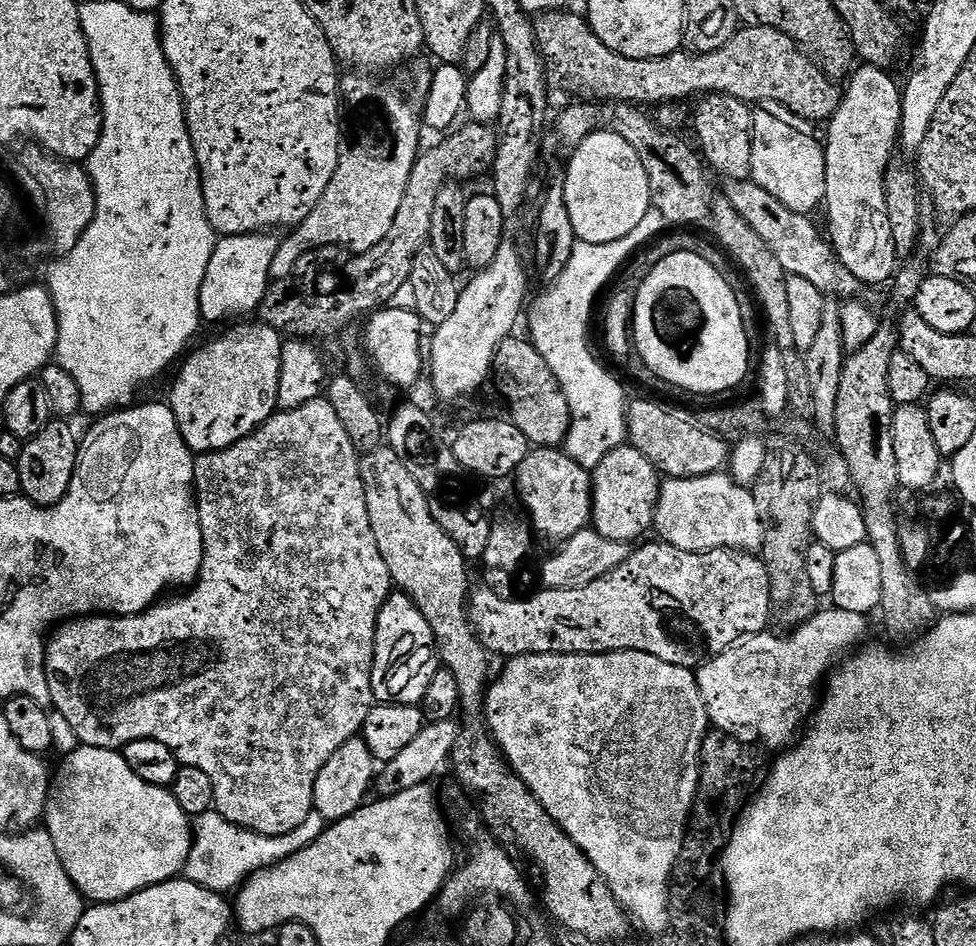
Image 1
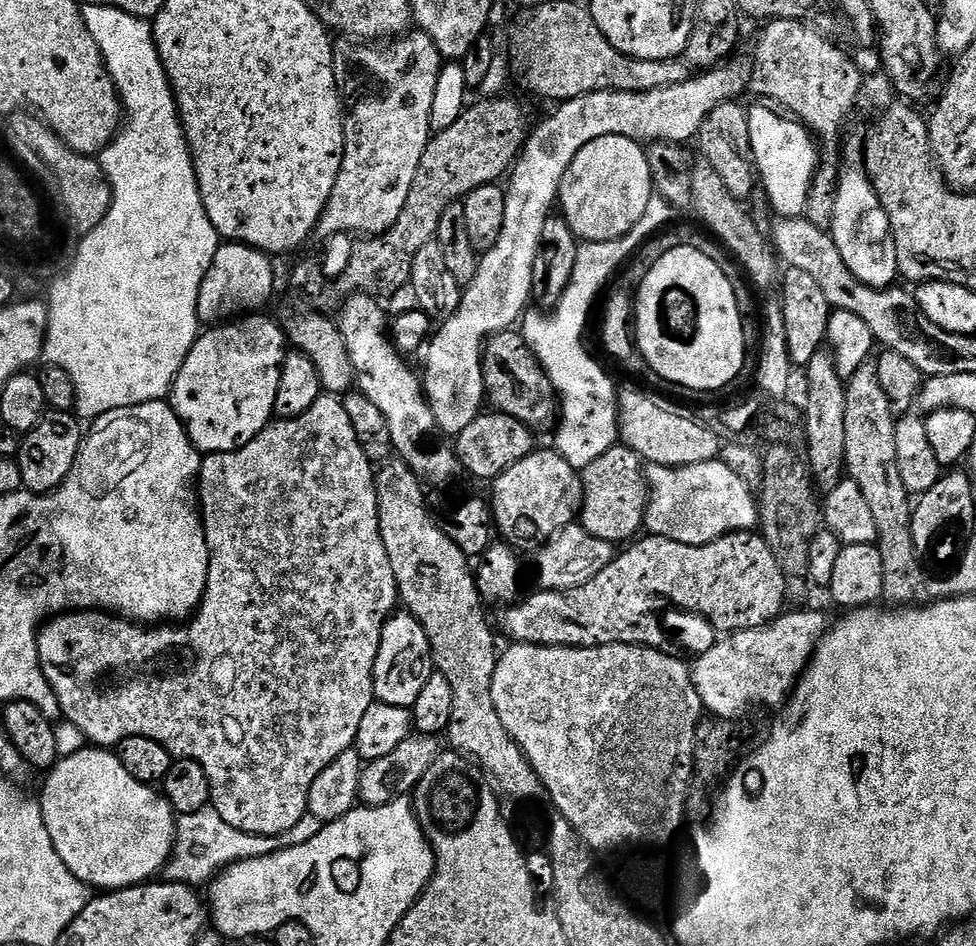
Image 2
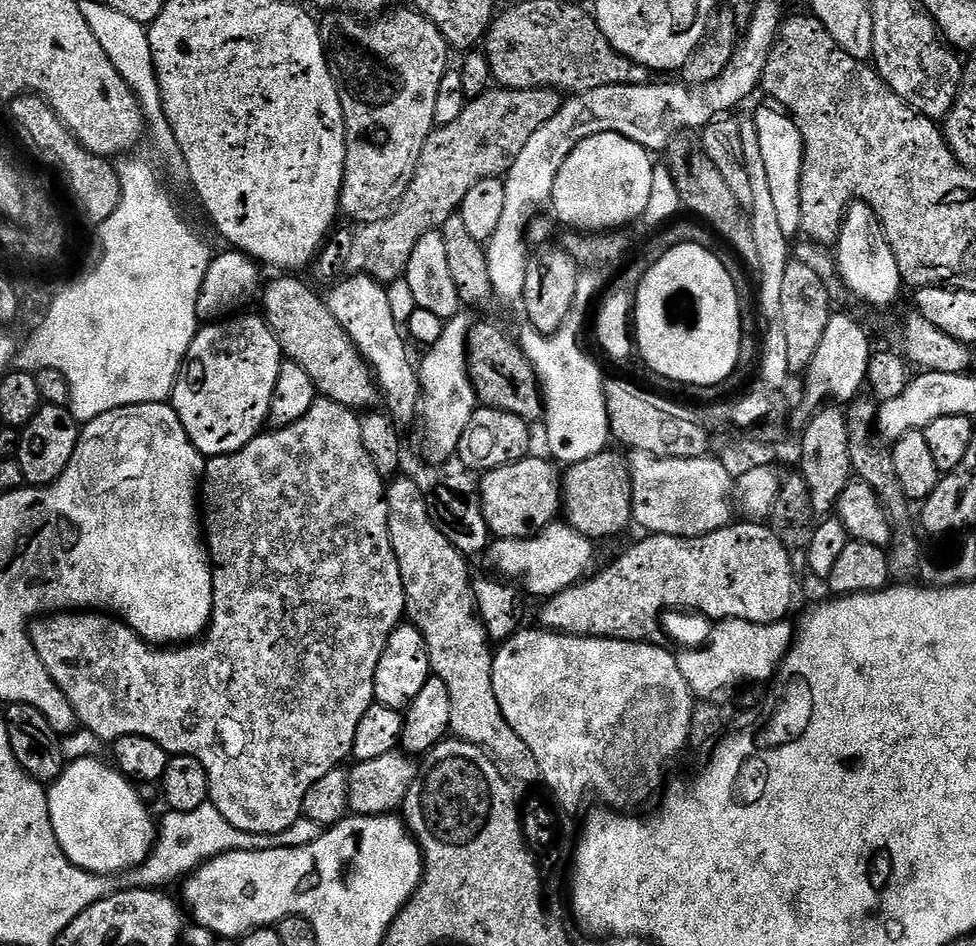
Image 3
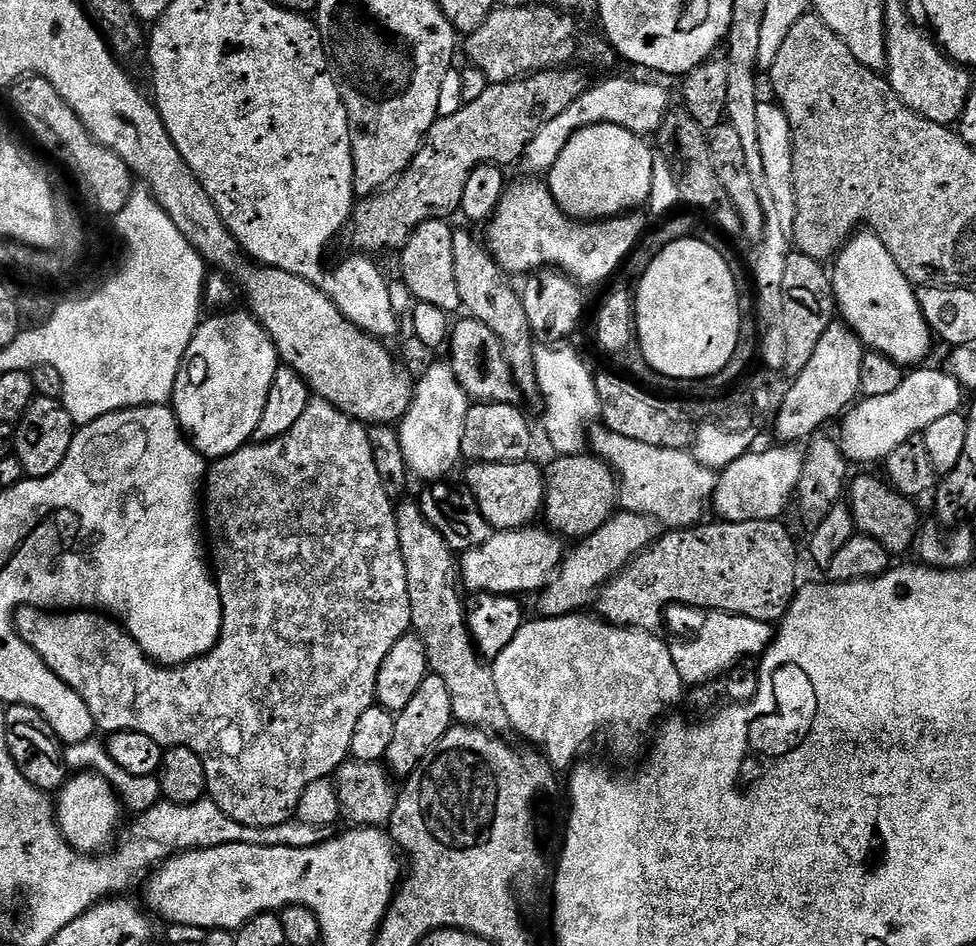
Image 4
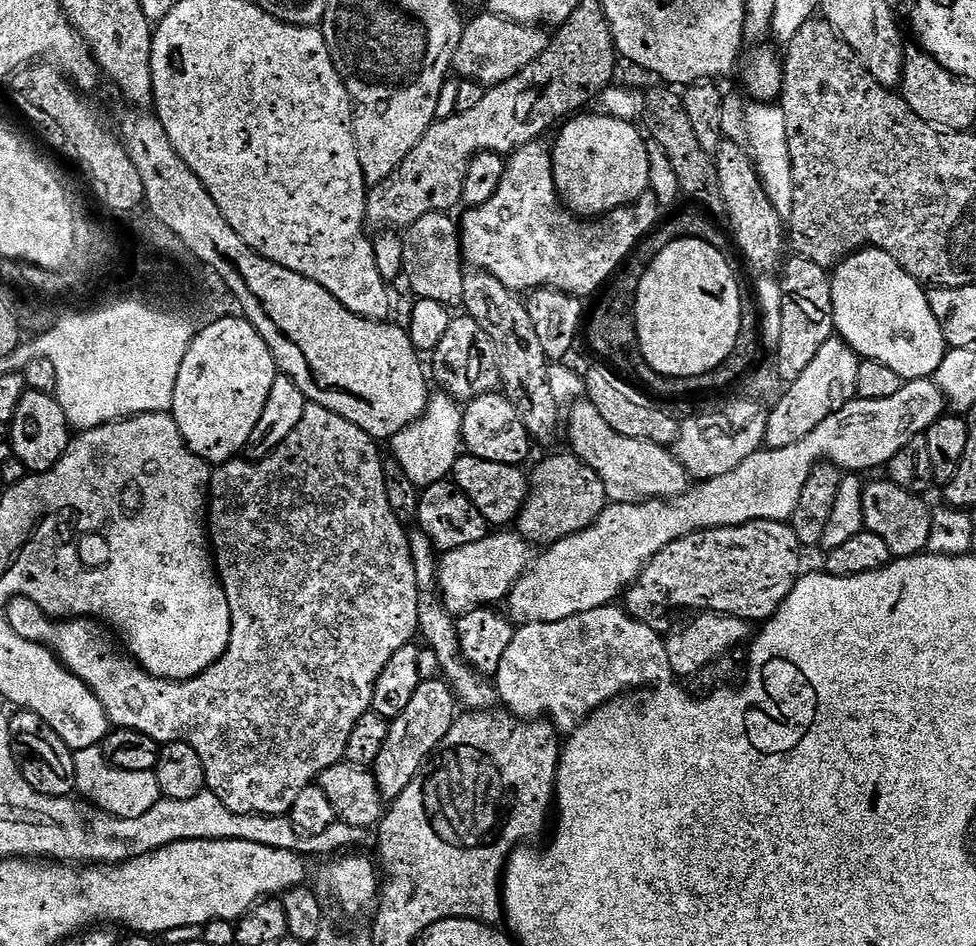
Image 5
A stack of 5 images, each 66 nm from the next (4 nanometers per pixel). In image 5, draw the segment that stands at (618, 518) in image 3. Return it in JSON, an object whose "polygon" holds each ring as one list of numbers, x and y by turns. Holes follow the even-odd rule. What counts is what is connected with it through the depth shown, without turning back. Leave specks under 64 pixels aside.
{"polygon":[[574,454,567,455,548,456,530,472,528,498,520,508,514,528,533,546,554,544,570,534,586,530,604,513,609,503,602,478]]}

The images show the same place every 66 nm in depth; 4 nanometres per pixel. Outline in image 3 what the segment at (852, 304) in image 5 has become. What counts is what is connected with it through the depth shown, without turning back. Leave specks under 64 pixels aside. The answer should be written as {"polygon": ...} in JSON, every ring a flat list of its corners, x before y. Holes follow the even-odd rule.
{"polygon":[[853,202,848,205,834,255,840,269,840,277,844,279,844,287,851,295,853,292,858,299,865,300,876,308,884,308,899,298,902,281,896,255,884,237,884,228,879,218,869,204]]}

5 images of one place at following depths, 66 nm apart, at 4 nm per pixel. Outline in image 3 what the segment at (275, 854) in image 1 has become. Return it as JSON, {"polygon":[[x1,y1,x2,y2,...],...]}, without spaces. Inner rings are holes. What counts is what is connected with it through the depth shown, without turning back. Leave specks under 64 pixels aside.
{"polygon":[[209,802,198,806,198,810,189,812,165,811,164,821,158,824,156,843,152,845,152,853,139,868,131,869,127,873,126,881,129,888,150,888,164,890,177,880,183,881,192,875,196,869,203,866,208,860,214,859,227,852,253,852,254,850,266,850,267,848,297,848,306,846,320,837,322,827,318,822,305,818,294,822,290,830,282,830,282,834,263,836,262,834,250,834,246,830,238,830,238,826,230,826,222,814,218,814,215,806]]}

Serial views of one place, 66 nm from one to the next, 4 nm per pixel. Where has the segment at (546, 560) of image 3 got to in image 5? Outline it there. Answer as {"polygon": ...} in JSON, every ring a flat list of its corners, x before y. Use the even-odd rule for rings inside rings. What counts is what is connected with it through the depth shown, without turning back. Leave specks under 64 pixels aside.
{"polygon":[[496,530,480,542,470,542,458,550,450,550,439,557,435,583,438,595,445,608,453,614,469,612,481,606,494,606,507,597,508,592,518,582,522,573,528,571,534,559,533,545,512,530]]}

